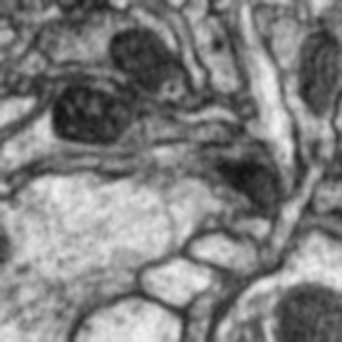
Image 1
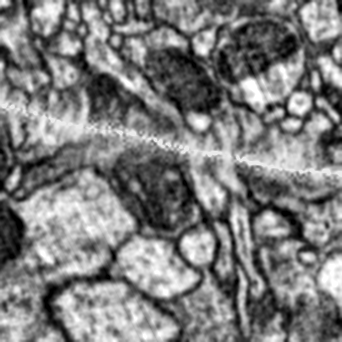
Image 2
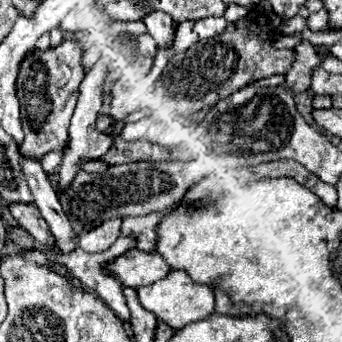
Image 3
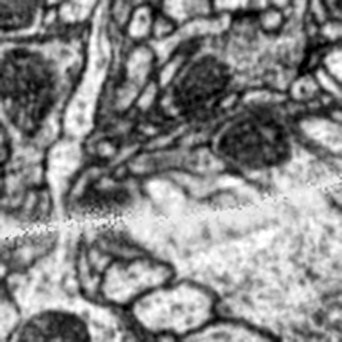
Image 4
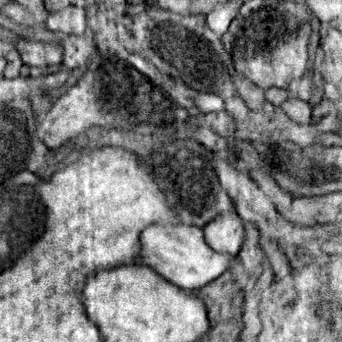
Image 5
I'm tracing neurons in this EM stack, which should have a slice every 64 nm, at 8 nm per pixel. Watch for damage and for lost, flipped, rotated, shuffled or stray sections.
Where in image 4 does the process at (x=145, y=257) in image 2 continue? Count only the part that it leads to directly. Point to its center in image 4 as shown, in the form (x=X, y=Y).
(x=178, y=310)

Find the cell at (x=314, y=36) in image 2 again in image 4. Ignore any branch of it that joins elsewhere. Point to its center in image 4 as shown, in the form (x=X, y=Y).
(x=76, y=10)

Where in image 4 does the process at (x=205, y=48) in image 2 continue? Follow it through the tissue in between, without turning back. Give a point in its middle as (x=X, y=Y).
(x=140, y=28)

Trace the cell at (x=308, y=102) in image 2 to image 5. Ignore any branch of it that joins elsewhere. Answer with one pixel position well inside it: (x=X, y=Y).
(x=304, y=89)

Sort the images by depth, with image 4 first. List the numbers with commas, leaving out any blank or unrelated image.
4, 1, 3, 5, 2

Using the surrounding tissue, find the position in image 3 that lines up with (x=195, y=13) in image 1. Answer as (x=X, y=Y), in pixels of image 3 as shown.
(x=156, y=21)

